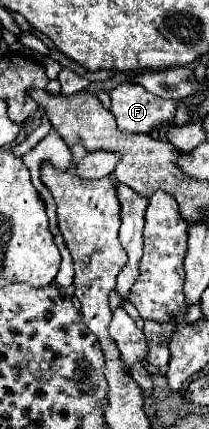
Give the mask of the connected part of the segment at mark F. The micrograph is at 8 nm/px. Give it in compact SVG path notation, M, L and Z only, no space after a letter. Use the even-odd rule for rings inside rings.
M122 83L116 89L110 91L112 97L112 115L116 117L118 129L126 133L150 133L152 129L160 127L166 121L174 119L176 113L176 101L162 99L152 93L148 93L142 85L136 83Z

